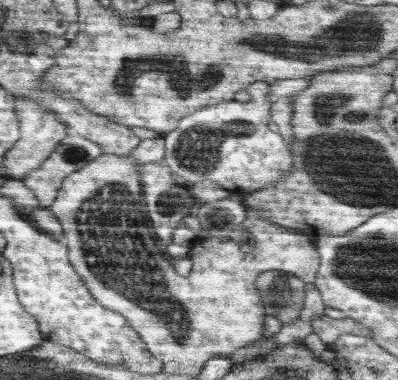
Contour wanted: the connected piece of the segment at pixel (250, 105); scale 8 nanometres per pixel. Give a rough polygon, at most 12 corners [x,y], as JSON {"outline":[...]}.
{"outline":[[266,82],[181,118],[163,162],[184,184],[244,195],[292,155]]}

